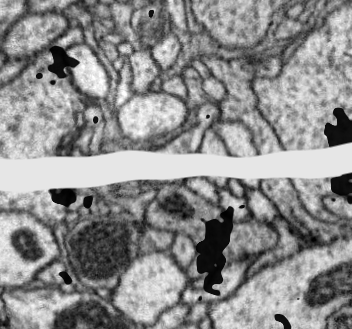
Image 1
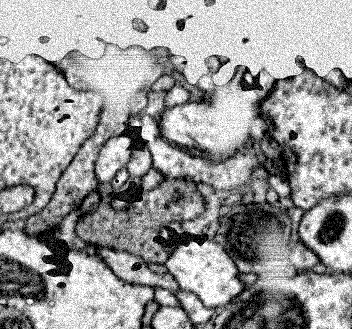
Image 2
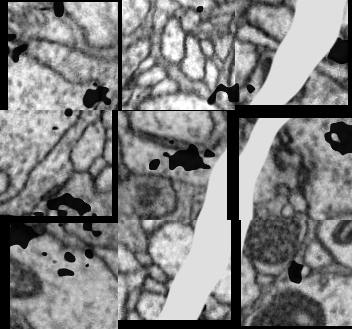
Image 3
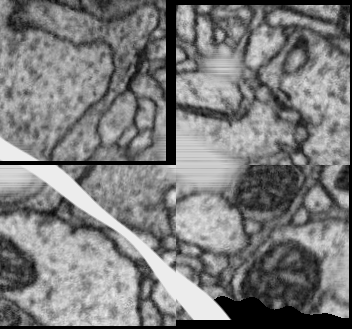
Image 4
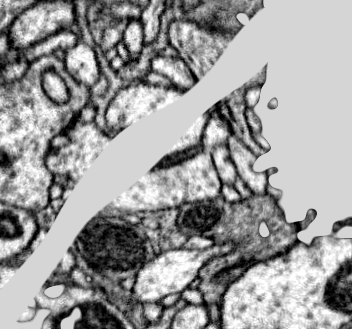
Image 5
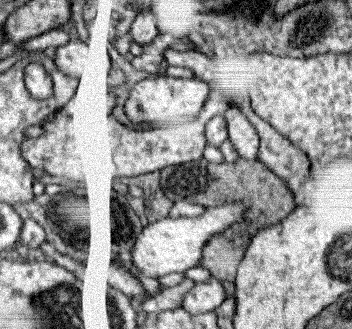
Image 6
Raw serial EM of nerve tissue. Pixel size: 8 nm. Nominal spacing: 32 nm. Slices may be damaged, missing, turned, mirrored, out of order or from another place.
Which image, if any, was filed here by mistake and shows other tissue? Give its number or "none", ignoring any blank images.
none

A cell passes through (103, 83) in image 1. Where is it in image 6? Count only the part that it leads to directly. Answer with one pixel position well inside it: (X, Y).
(73, 58)

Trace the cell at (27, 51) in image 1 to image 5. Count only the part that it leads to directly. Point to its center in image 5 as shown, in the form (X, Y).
(44, 18)

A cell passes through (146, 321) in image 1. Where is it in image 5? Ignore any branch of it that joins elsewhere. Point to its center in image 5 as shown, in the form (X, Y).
(170, 272)

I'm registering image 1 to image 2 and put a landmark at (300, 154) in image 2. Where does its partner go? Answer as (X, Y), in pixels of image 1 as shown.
(51, 145)

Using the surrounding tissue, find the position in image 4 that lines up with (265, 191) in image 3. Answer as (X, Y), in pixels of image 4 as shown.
(260, 144)

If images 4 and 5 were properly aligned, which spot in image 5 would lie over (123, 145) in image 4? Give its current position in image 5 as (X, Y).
(248, 198)

